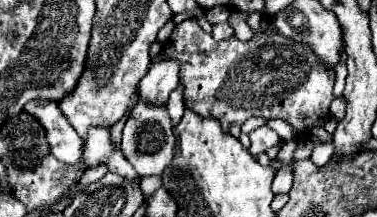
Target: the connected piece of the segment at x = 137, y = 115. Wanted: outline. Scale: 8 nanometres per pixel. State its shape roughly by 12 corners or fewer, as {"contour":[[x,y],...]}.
{"contour":[[138,103],[122,135],[138,175],[162,175],[176,139],[166,107]]}

